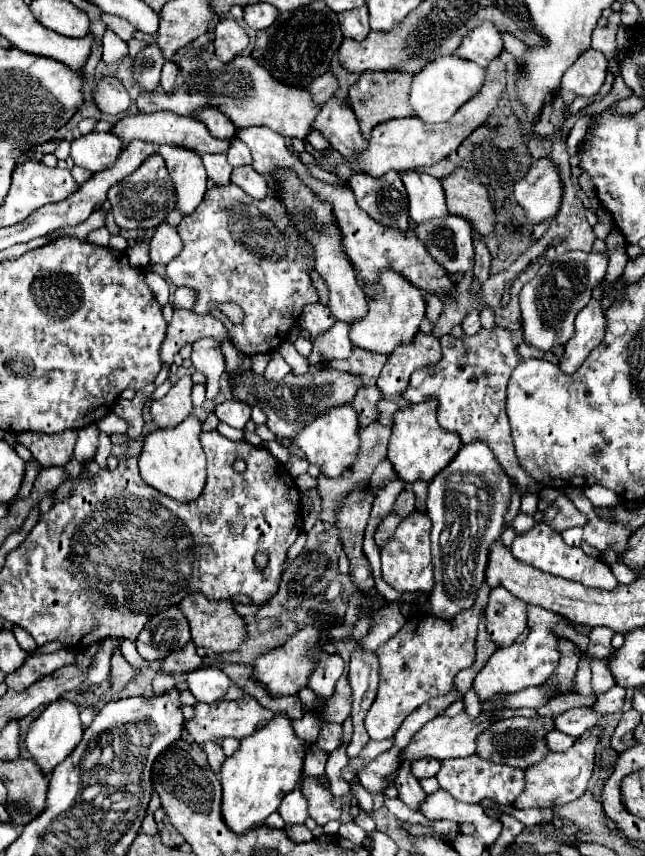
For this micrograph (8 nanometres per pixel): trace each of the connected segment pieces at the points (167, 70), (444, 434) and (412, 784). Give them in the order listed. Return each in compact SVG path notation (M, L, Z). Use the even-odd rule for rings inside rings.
M168 60L168 62L164 64L164 68L162 68L162 80L160 80L160 86L164 88L164 92L172 92L172 90L174 90L176 74L178 74L178 66Z
M428 398L420 404L410 404L406 408L400 408L394 414L394 426L392 426L392 438L388 444L388 460L392 462L396 474L404 482L414 480L432 480L448 462L458 454L460 450L460 436L452 434L450 430L444 430L436 420L438 402Z
M408 762L408 766L400 766L400 774L398 774L394 786L398 788L398 798L412 810L420 810L420 804L426 802L426 798L428 798L428 794L422 790L420 782L416 778L412 778L410 762Z

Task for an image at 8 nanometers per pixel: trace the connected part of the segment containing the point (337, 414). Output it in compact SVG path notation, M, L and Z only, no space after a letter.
M334 406L334 408L328 408L326 412L322 412L320 416L316 416L310 424L306 424L298 432L294 442L304 452L306 460L310 464L318 466L322 474L340 476L356 460L356 452L360 446L358 430L360 430L360 426L358 426L356 410L352 406Z

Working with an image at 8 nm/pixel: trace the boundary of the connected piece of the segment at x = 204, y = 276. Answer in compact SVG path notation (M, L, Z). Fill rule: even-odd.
M232 184L214 186L214 188L206 190L202 204L200 204L188 218L184 218L184 220L178 224L178 234L180 234L180 238L182 238L184 248L182 248L182 252L180 252L172 262L166 264L166 276L168 276L168 280L170 280L174 286L186 286L186 288L194 290L194 292L196 292L196 302L194 302L194 306L192 306L192 312L194 312L194 314L206 314L206 312L210 310L210 312L228 328L230 342L234 344L234 348L236 348L238 352L246 354L246 356L268 354L268 352L276 350L276 348L286 340L288 330L290 330L292 326L296 326L296 322L298 322L298 318L300 318L300 314L302 314L302 308L304 308L306 304L310 304L310 302L318 302L318 294L316 294L316 290L314 290L314 286L312 286L312 282L310 282L310 272L314 270L314 266L312 266L312 246L310 246L308 242L304 242L304 238L300 238L300 234L296 234L296 230L292 230L292 224L290 224L288 218L284 216L284 206L282 206L276 198L272 198L272 196L266 196L266 198L262 198L262 200L254 200L254 198L250 200L238 186L232 186ZM210 302L214 302L214 304L226 304L226 302L238 304L238 306L242 308L242 312L244 312L244 320L242 320L240 324L234 324L222 310L210 308Z

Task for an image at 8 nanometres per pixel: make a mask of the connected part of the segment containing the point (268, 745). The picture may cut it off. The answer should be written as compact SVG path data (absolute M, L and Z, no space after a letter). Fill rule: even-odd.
M278 712L254 734L240 740L240 748L224 760L220 770L220 780L224 788L222 816L230 830L240 834L258 826L272 812L276 812L280 798L296 788L308 750L310 744L296 736L290 718L284 712Z

